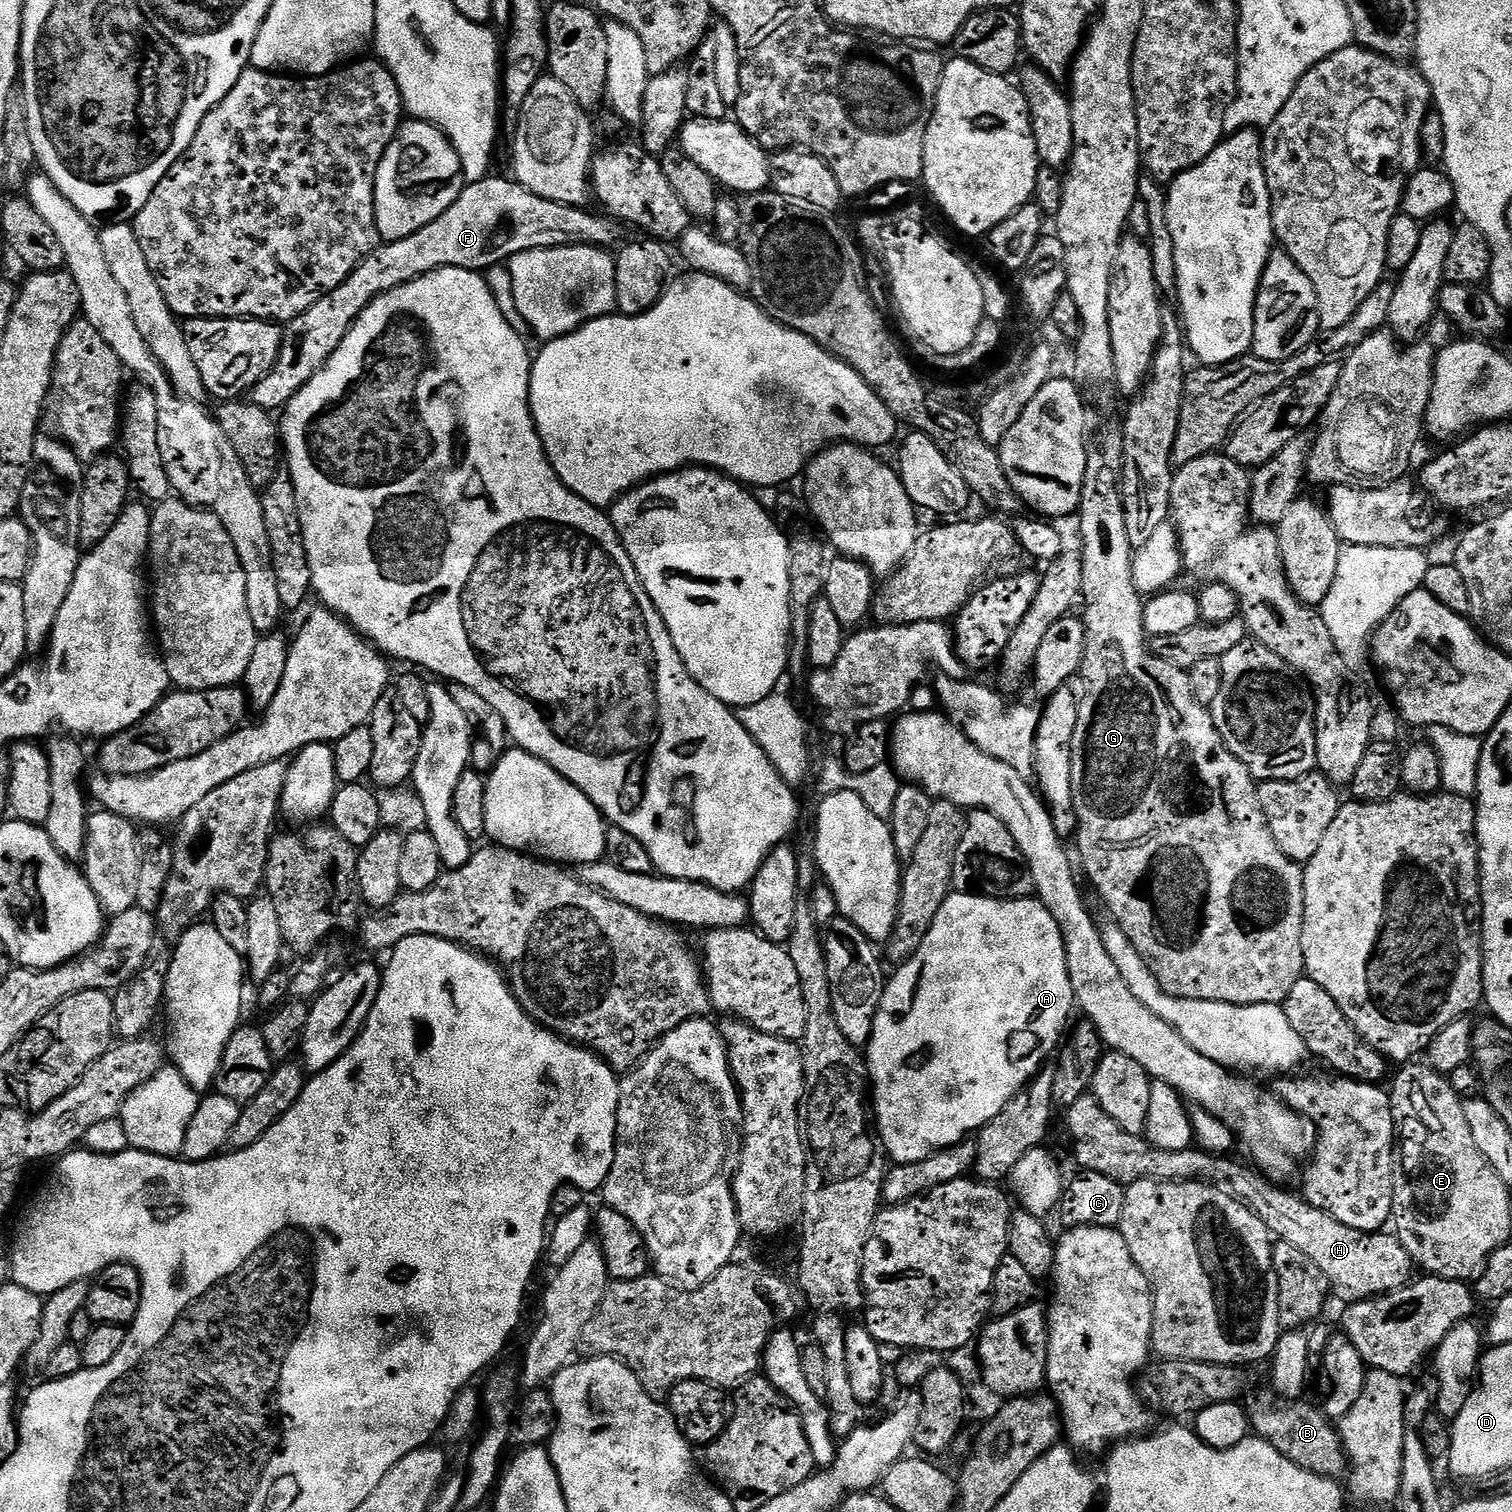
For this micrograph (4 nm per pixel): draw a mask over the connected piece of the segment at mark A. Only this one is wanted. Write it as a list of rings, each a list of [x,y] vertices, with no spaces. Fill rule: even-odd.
[[[953,891],[946,902],[942,902],[942,910],[938,910],[922,946],[918,946],[911,958],[905,960],[895,971],[885,983],[876,1017],[872,1020],[872,1036],[866,1045],[866,1063],[870,1092],[874,1097],[874,1124],[880,1133],[880,1139],[884,1141],[885,1153],[896,1164],[913,1164],[969,1139],[981,1128],[985,1128],[994,1117],[1002,1114],[1006,1102],[1013,1100],[1024,1089],[1024,1085],[1045,1067],[1044,1059],[1052,1051],[1052,1055],[1057,1051],[1062,1040],[1060,1031],[1069,1027],[1068,1015],[1074,1012],[1074,1001],[1070,974],[1066,970],[1066,950],[1062,934],[1058,930],[1058,922],[1050,918],[1050,910],[1046,910],[1046,906],[1042,906],[1035,898],[998,900],[991,896]]]

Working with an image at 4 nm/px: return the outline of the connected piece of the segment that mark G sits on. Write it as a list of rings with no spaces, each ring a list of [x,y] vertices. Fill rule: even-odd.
[[[1119,423],[1108,424],[1101,432],[1093,431],[1088,446],[1086,478],[1082,482],[1080,495],[1080,540],[1084,549],[1079,549],[1082,560],[1082,604],[1085,604],[1082,619],[1086,646],[1080,663],[1078,681],[1080,680],[1078,703],[1078,726],[1074,726],[1072,743],[1072,765],[1070,778],[1074,786],[1074,810],[1076,811],[1076,830],[1074,841],[1080,851],[1078,864],[1088,875],[1090,883],[1096,887],[1098,895],[1108,907],[1107,914],[1122,928],[1126,938],[1137,948],[1145,965],[1150,968],[1154,978],[1172,996],[1198,998],[1214,1002],[1231,1004],[1278,1004],[1290,994],[1294,982],[1305,975],[1304,955],[1302,954],[1302,922],[1304,921],[1304,869],[1295,864],[1282,850],[1268,829],[1266,818],[1260,809],[1256,797],[1257,781],[1253,780],[1250,770],[1226,746],[1212,721],[1211,711],[1194,698],[1190,690],[1190,678],[1187,671],[1178,666],[1170,666],[1162,658],[1154,656],[1148,649],[1149,637],[1144,631],[1145,597],[1137,592],[1132,578],[1132,558],[1134,555],[1133,533],[1126,526],[1124,513],[1124,434]]]

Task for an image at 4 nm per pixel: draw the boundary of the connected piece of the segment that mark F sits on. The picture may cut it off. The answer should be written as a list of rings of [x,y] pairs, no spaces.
[[[489,174],[482,182],[468,184],[460,192],[460,197],[445,212],[438,214],[434,222],[406,238],[389,240],[373,248],[371,254],[334,291],[321,296],[310,310],[283,325],[280,357],[276,365],[253,386],[250,403],[273,414],[287,408],[294,394],[298,394],[298,390],[302,390],[302,386],[306,386],[306,382],[322,370],[334,350],[342,346],[342,338],[346,338],[362,310],[366,310],[376,296],[417,280],[419,276],[439,268],[465,268],[480,272],[503,265],[514,254],[522,254],[526,250],[579,244],[608,250],[613,247],[611,244],[619,245],[621,225],[603,215],[595,216],[586,209],[547,200],[526,190],[515,179],[503,180],[496,174]]]

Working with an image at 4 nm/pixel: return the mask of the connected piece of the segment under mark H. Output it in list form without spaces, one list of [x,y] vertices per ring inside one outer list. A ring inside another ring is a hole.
[[[1091,1094],[1078,1098],[1066,1110],[1068,1116],[1068,1136],[1072,1139],[1072,1152],[1083,1171],[1106,1174],[1114,1182],[1130,1185],[1139,1180],[1203,1180],[1205,1184],[1230,1194],[1230,1198],[1241,1200],[1272,1233],[1276,1240],[1290,1242],[1290,1246],[1302,1250],[1318,1270],[1328,1279],[1331,1295],[1344,1300],[1345,1305],[1357,1304],[1359,1300],[1371,1300],[1373,1296],[1383,1296],[1409,1283],[1408,1251],[1387,1231],[1363,1232],[1354,1226],[1342,1226],[1323,1208],[1310,1206],[1303,1195],[1283,1192],[1279,1183],[1261,1174],[1255,1167],[1247,1168],[1236,1160],[1228,1160],[1227,1155],[1205,1152],[1196,1146],[1181,1152],[1167,1152],[1156,1148],[1144,1136],[1126,1134]]]

